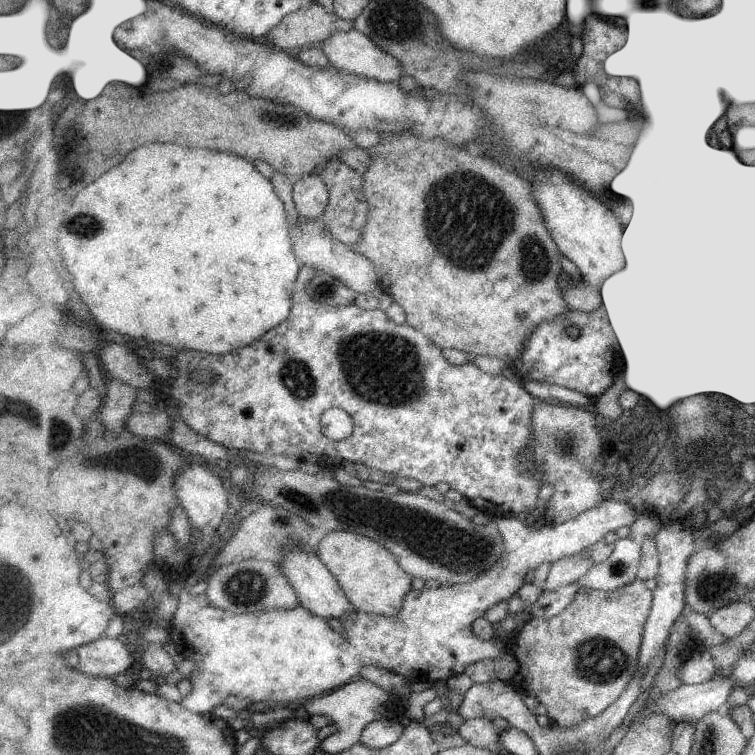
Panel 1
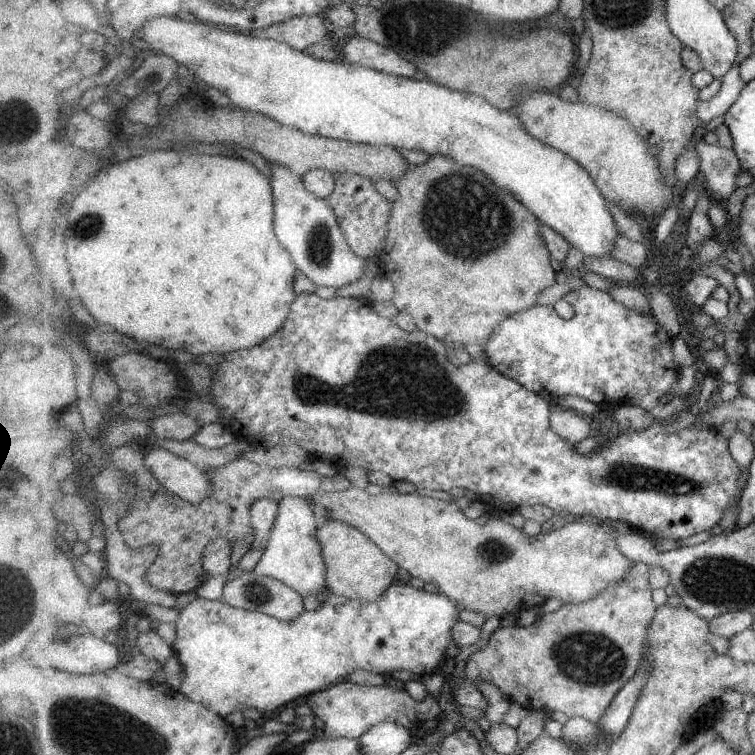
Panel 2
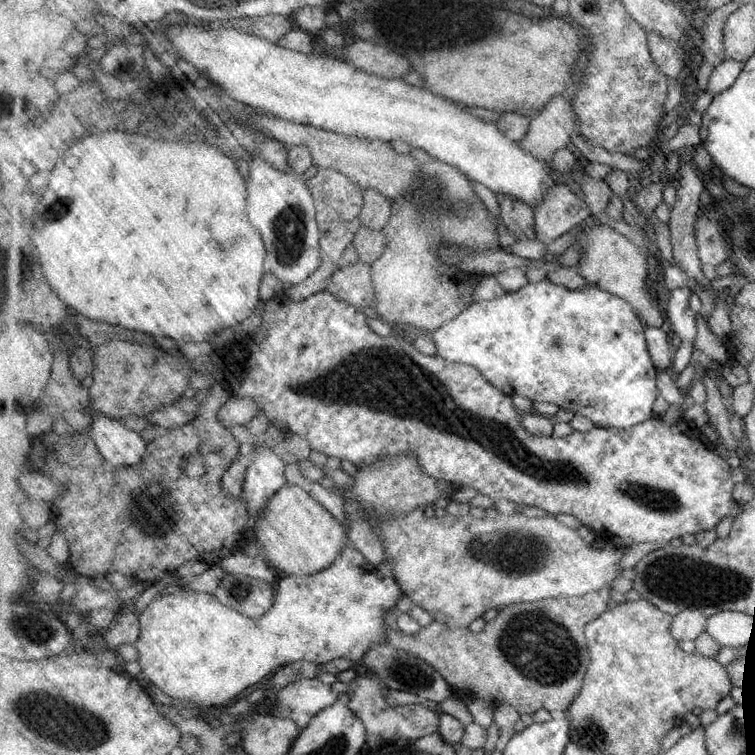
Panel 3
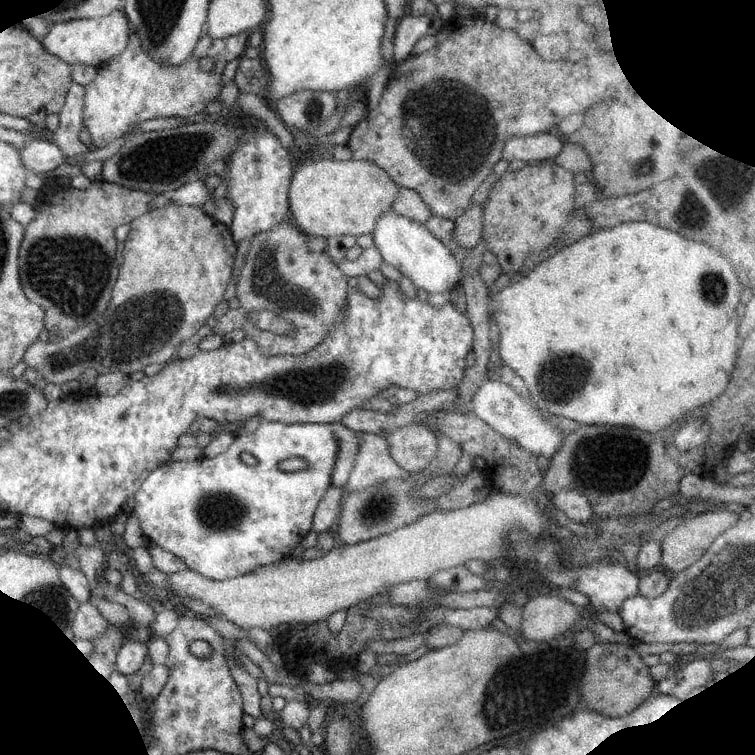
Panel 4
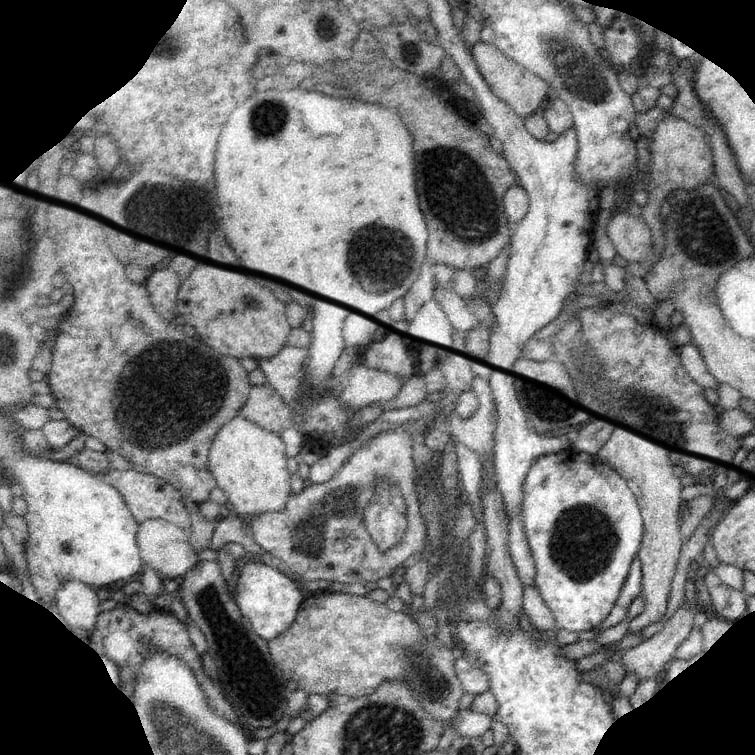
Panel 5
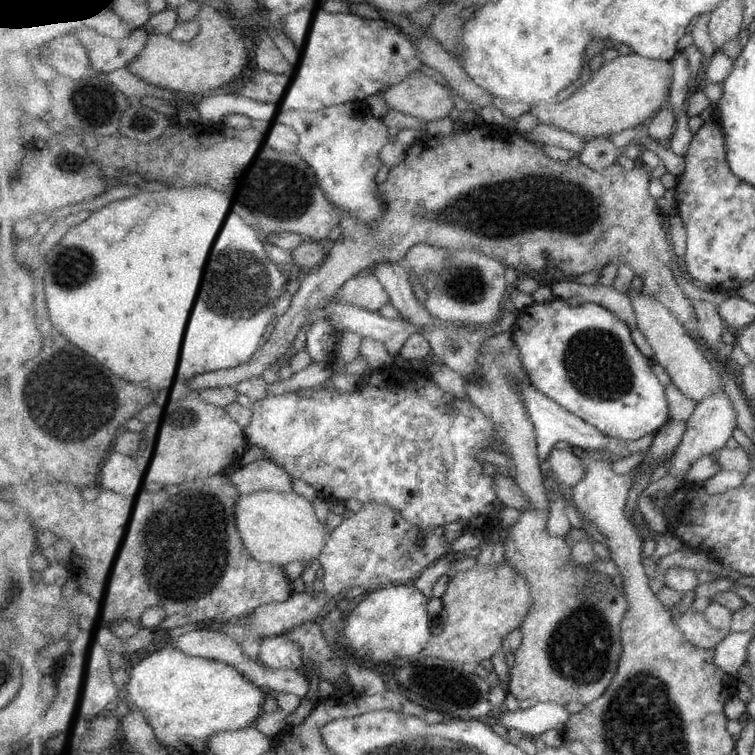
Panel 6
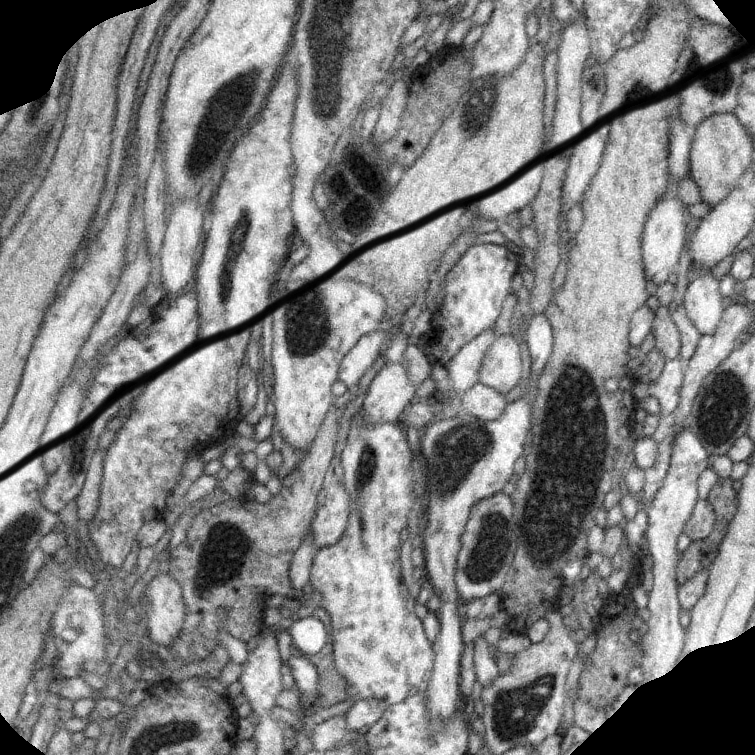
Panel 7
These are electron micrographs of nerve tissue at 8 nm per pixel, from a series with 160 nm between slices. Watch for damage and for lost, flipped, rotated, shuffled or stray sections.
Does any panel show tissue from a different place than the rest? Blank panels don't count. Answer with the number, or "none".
7

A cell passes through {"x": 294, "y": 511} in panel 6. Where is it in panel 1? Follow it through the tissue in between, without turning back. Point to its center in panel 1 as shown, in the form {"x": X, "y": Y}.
{"x": 374, "y": 580}

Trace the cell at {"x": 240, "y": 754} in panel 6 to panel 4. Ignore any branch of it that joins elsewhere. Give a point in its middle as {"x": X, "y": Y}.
{"x": 228, "y": 13}

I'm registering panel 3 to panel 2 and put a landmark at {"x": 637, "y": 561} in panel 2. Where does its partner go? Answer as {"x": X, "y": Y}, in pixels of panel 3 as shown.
{"x": 596, "y": 560}

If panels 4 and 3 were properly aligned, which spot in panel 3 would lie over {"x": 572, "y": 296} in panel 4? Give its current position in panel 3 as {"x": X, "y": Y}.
{"x": 178, "y": 294}

